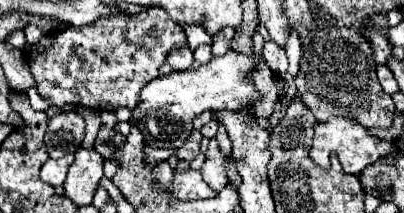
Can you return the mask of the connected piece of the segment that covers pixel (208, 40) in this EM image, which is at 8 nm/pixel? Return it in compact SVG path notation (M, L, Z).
M187 26L183 28L185 36L187 36L187 44L191 50L195 50L199 44L213 44L213 38L207 34L205 28L199 28L199 26Z

